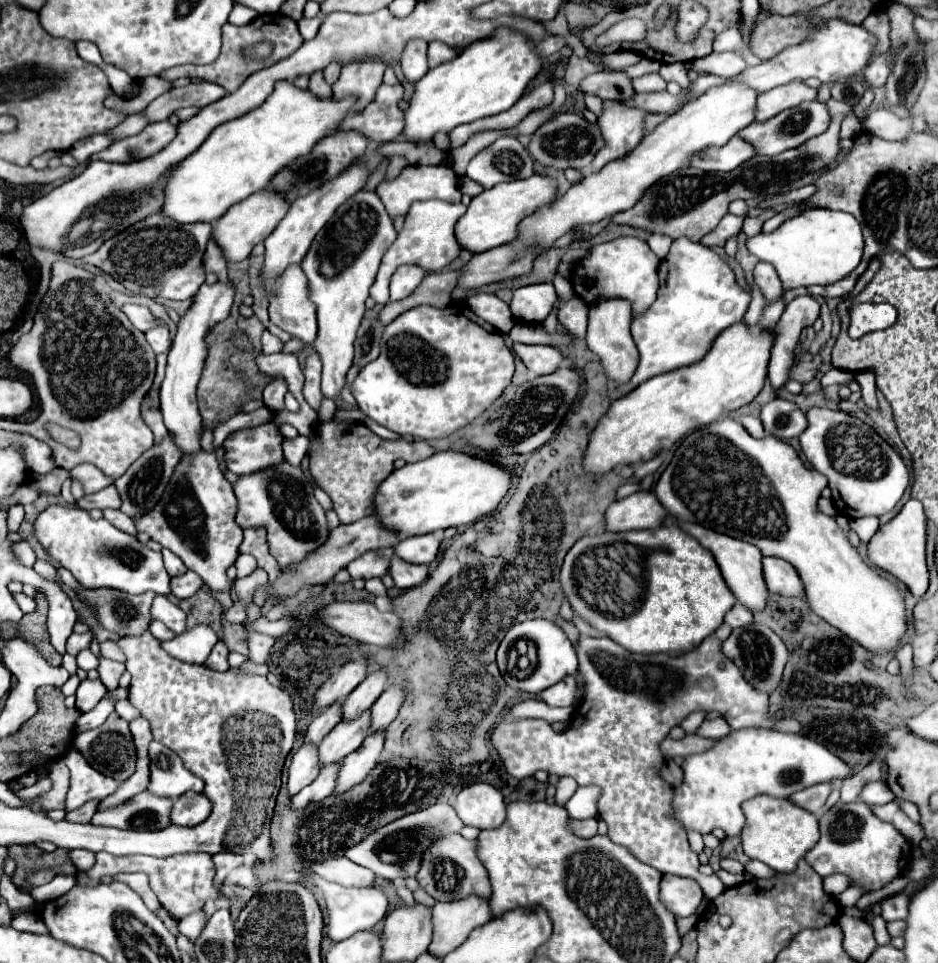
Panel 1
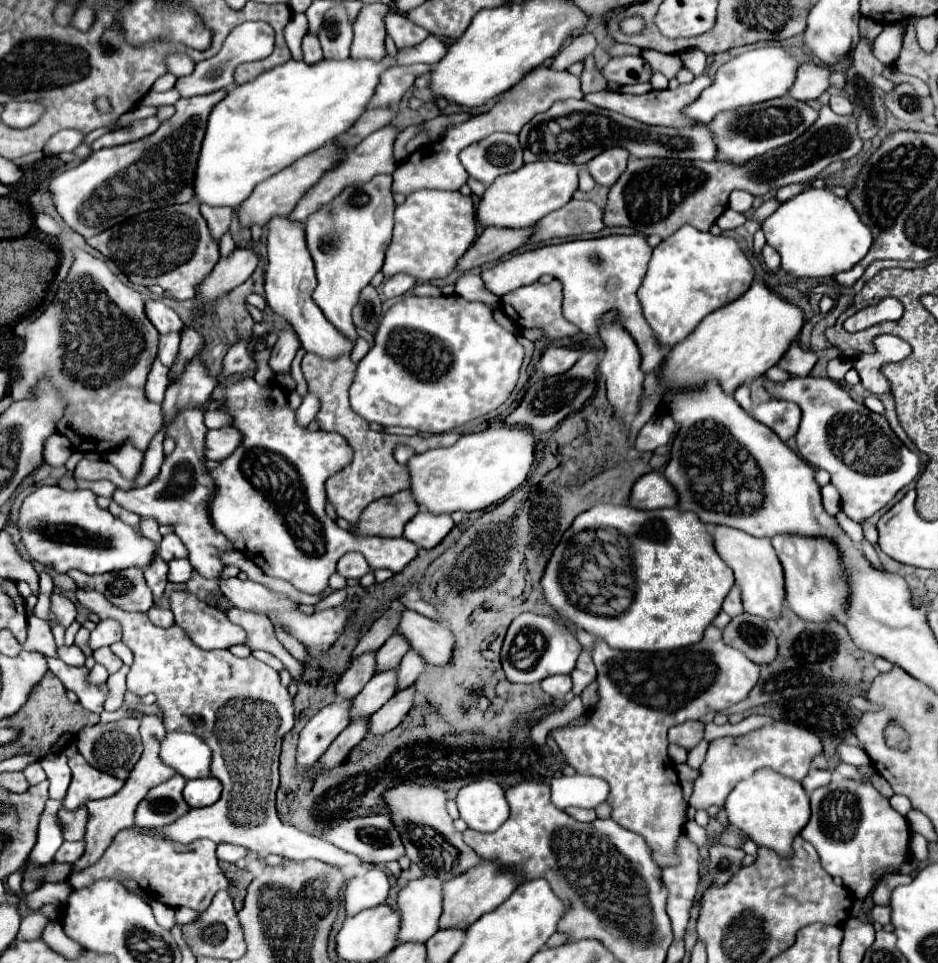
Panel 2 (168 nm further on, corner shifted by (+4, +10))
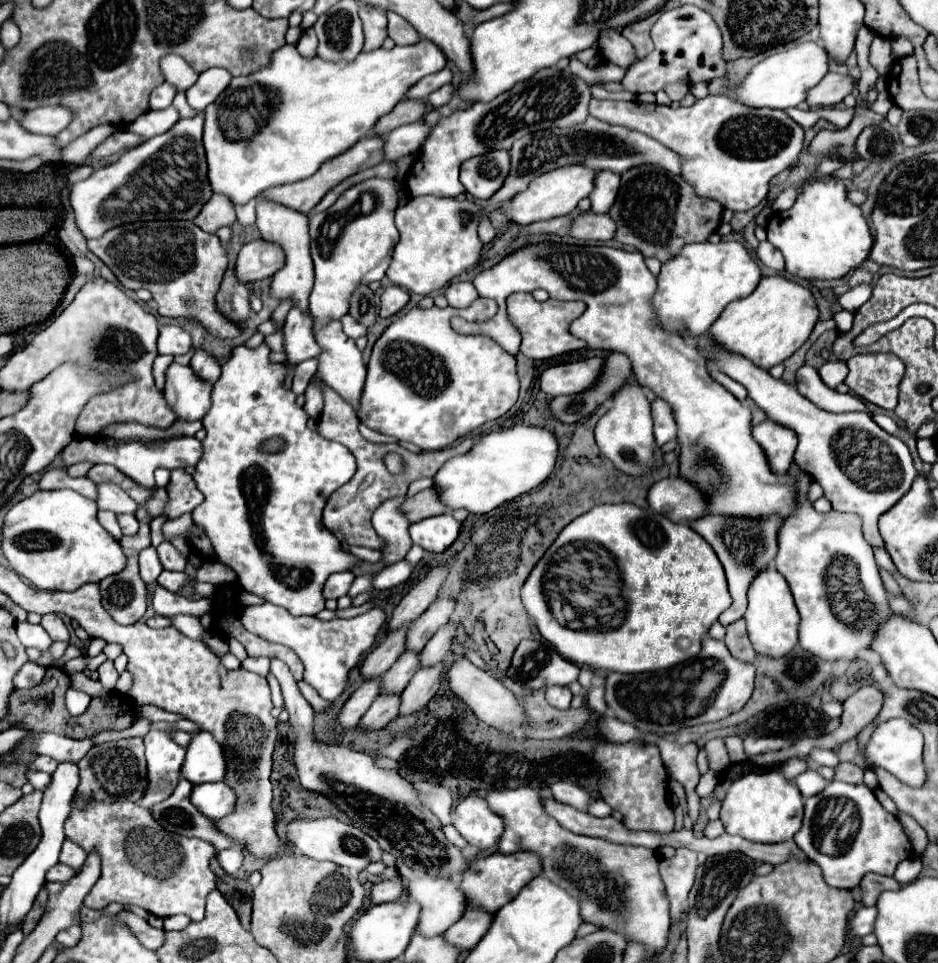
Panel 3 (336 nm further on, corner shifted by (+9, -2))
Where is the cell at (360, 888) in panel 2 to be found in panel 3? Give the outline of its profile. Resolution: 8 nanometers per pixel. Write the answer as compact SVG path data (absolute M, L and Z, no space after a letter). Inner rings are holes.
M391 878L391 880L383 880L383 882L379 882L379 884L373 886L373 890L371 890L371 900L373 900L373 904L393 902L393 900L397 900L403 892L405 892L403 880L401 880L401 878Z

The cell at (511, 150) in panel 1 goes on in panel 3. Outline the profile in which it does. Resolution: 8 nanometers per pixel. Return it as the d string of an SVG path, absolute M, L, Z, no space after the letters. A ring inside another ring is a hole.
M491 150L483 156L475 156L463 162L459 180L473 198L487 200L501 188L507 174L509 174L509 152Z

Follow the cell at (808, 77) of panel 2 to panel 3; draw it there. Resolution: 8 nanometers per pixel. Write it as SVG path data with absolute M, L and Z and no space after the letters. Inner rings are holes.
M829 72L821 84L817 84L815 88L809 90L807 96L807 104L809 106L835 106L839 102L843 102L845 96L849 96L857 86L857 80L851 76L841 76L835 72Z

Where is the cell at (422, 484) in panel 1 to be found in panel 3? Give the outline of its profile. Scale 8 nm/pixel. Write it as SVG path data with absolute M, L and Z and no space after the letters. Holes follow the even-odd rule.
M513 426L481 438L467 454L451 458L437 474L435 488L451 508L467 508L471 514L487 514L507 500L513 500L545 482L557 464L559 440L539 426Z

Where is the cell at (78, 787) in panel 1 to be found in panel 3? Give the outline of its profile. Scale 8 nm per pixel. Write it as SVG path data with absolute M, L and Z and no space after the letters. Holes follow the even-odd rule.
M119 800L113 804L89 804L85 810L73 804L73 812L65 822L65 834L75 844L81 844L85 852L97 852L101 856L101 876L85 898L87 908L101 910L107 902L119 904L135 904L151 912L159 918L169 918L175 914L185 914L191 922L199 922L205 916L205 898L211 890L215 890L215 874L209 868L209 858L215 856L215 848L197 838L173 836L173 832L165 832L157 820L153 820L151 808L141 808L139 804Z

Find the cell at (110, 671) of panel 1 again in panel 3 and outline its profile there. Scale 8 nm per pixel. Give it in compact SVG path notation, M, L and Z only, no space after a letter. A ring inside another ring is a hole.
M105 660L101 666L99 666L99 682L107 688L107 690L113 690L115 688L115 682L119 678L119 672L115 670L113 666L113 660Z

